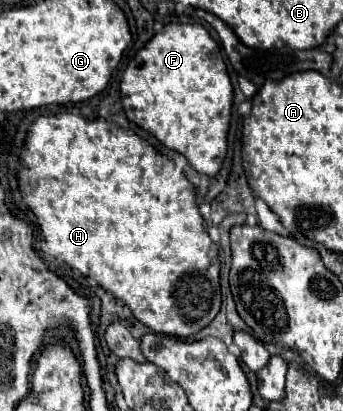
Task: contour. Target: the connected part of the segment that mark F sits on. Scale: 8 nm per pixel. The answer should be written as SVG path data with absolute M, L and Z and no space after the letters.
M168 24L158 32L142 50L136 52L128 64L120 82L122 106L134 124L154 134L166 148L176 150L188 158L188 162L206 176L216 176L228 152L228 130L232 116L234 88L222 60L218 42L200 24Z

